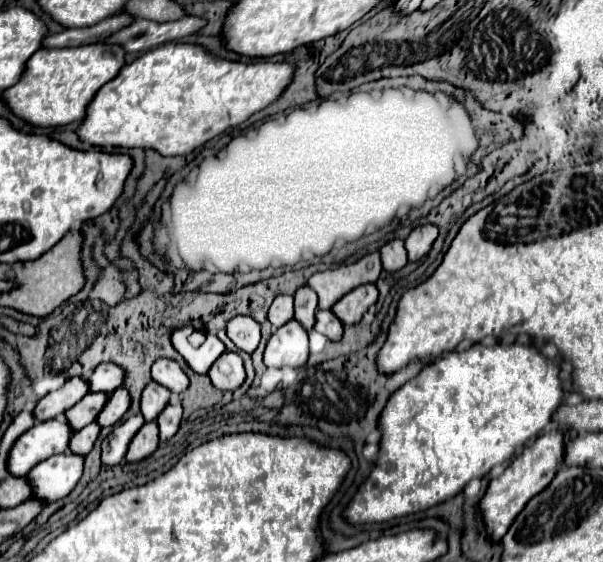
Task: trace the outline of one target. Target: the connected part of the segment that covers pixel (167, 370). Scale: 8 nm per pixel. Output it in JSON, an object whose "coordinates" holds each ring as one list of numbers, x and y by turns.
{"coordinates":[[158,359,152,365,152,379,160,385,164,385,166,389,170,389,174,395,186,391,186,387,190,385,186,373,182,371,182,367,172,361,172,359]]}

